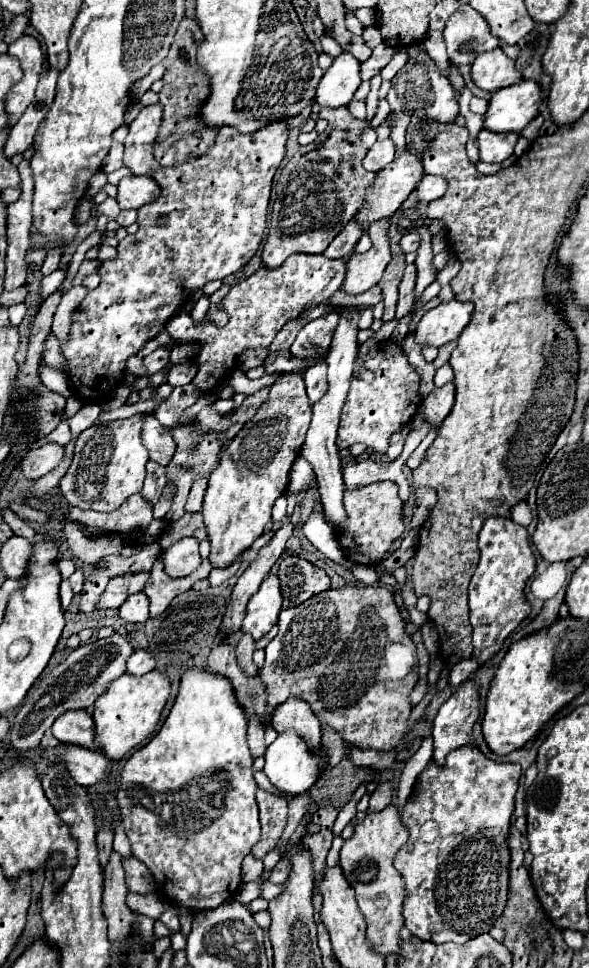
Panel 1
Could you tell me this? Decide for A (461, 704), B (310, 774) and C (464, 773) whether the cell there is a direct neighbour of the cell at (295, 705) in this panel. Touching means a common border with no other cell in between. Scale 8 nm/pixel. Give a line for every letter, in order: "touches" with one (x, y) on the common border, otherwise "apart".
A: apart
B: touches (303, 741)
C: apart

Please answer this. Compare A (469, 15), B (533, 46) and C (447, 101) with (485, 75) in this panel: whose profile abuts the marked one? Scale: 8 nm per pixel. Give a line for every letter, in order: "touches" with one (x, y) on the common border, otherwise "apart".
A: touches (485, 51)
B: touches (517, 70)
C: apart

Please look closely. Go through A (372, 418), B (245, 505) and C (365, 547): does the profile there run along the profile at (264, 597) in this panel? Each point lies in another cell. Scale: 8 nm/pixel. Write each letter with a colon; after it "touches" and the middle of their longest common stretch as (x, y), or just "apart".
A: apart
B: apart
C: apart

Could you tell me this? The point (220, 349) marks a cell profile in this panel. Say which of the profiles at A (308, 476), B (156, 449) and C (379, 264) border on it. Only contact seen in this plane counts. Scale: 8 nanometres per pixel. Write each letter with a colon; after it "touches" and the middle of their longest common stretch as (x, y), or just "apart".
A: apart
B: apart
C: touches (344, 273)

